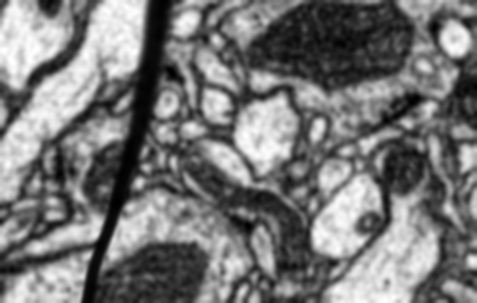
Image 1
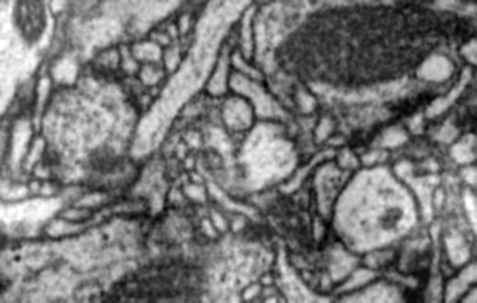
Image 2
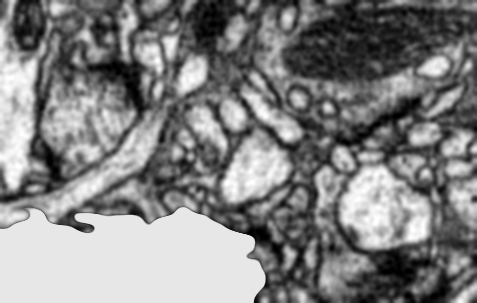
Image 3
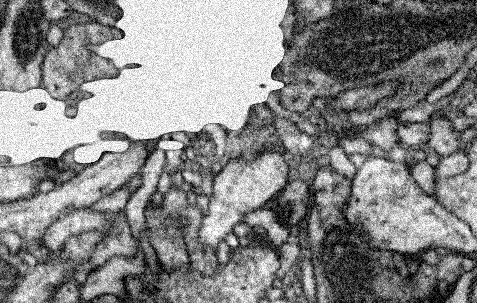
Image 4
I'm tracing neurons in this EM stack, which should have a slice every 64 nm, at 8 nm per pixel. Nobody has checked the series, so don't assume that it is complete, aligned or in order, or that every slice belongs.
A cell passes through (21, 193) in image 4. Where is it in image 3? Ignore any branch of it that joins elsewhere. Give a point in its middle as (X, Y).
(6, 71)

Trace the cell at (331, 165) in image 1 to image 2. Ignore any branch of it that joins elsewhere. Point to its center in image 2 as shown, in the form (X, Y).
(329, 180)

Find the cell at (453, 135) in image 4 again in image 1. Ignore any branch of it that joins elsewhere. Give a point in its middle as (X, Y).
(469, 157)

